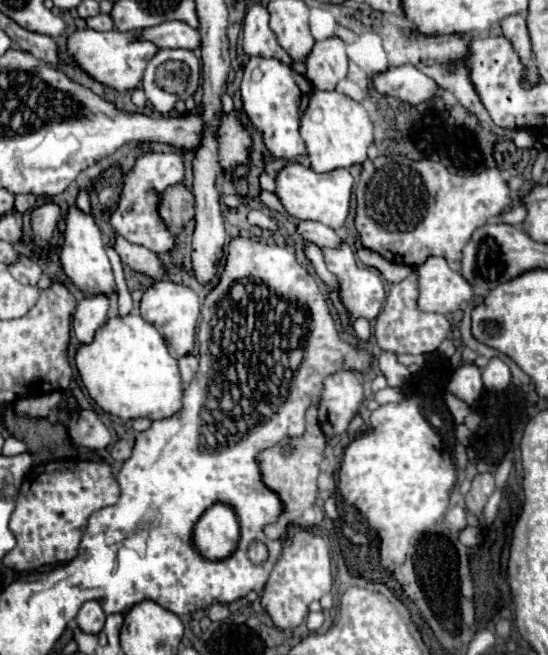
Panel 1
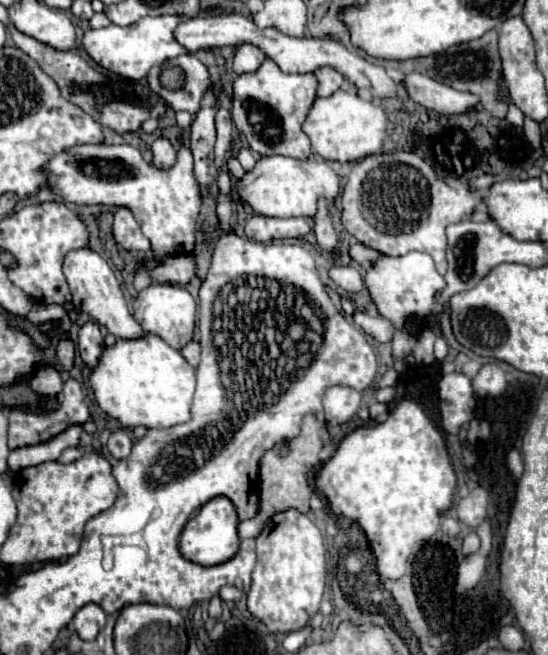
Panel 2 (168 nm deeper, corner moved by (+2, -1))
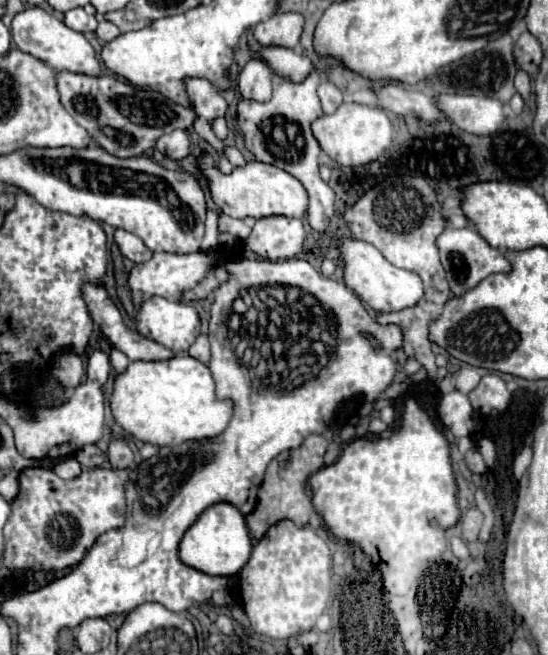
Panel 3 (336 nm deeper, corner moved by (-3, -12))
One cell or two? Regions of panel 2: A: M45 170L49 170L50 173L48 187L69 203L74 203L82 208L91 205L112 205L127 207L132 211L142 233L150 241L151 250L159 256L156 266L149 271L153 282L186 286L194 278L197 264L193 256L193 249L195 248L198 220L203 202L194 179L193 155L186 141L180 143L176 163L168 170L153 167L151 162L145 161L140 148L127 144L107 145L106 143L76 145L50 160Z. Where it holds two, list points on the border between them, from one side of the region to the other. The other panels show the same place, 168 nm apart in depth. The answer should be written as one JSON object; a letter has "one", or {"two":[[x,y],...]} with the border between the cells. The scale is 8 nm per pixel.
{"A":{"two":[[192,254],[174,254],[159,259]]}}

